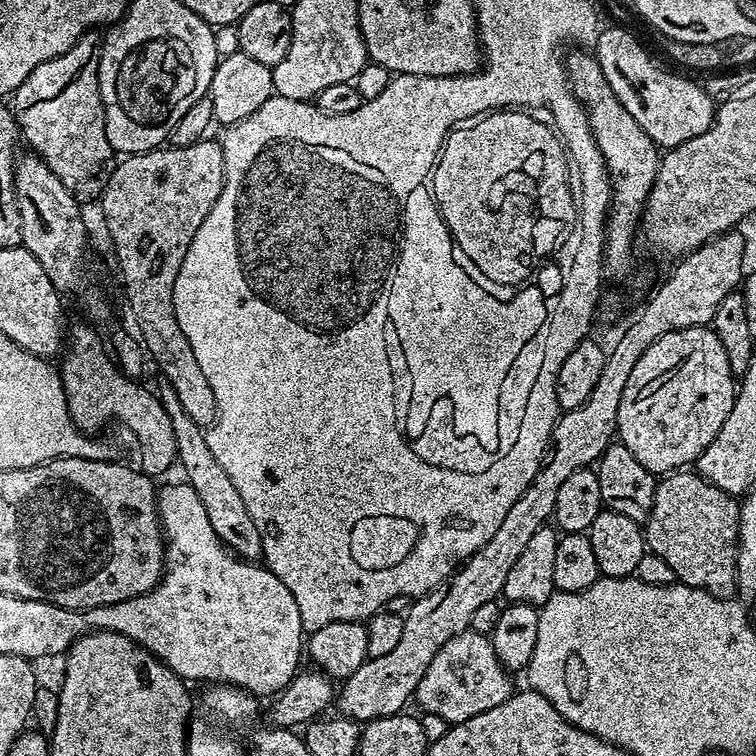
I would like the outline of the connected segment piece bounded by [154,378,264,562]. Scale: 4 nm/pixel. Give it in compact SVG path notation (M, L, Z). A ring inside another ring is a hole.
M163 378L157 379L154 384L155 391L158 393L162 406L166 414L170 414L170 426L174 430L174 446L176 447L176 459L179 467L184 467L183 479L198 493L199 500L202 501L202 507L205 508L206 514L210 517L210 526L214 526L214 534L224 543L229 552L237 555L242 560L256 562L264 555L262 550L262 538L258 534L258 526L254 526L254 518L246 510L242 503L242 494L230 482L230 474L222 470L218 463L218 458L214 458L214 453L210 451L208 437L205 429L199 428L182 410L182 402L178 402L178 394L174 394L174 386L166 382Z

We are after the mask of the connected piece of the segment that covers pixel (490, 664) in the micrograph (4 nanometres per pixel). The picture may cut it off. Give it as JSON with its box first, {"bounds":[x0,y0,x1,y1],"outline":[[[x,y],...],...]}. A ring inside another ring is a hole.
{"bounds":[414,630,514,726],"outline":[[[471,630],[460,632],[450,638],[450,642],[446,642],[446,646],[438,650],[438,654],[434,654],[434,662],[430,662],[426,674],[422,674],[422,682],[418,682],[414,704],[420,707],[421,713],[429,712],[438,714],[438,718],[446,718],[449,726],[461,724],[474,718],[474,714],[486,714],[486,710],[494,710],[494,706],[502,706],[502,702],[509,700],[514,691],[511,679],[513,677],[508,669],[498,662],[498,654],[494,654],[492,641],[485,633]]]}

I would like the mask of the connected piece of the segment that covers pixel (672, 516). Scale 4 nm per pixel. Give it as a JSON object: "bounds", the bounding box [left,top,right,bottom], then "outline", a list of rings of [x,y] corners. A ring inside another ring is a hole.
{"bounds":[642,470,740,596],"outline":[[[692,470],[667,473],[657,483],[654,502],[642,524],[647,551],[658,554],[674,570],[677,581],[715,596],[737,595],[736,545],[740,538],[737,497],[722,491]]]}

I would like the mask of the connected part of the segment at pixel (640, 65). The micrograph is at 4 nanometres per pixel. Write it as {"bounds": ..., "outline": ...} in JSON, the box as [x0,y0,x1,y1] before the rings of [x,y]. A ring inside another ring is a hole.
{"bounds":[594,26,714,150],"outline":[[[624,26],[601,27],[594,45],[594,55],[610,90],[626,106],[630,118],[646,130],[646,134],[661,149],[667,150],[674,146],[682,146],[682,142],[690,142],[690,138],[698,138],[712,124],[714,115],[714,101],[706,94],[706,90],[699,83],[687,80],[684,76],[675,76],[672,72],[667,72],[664,68],[659,68],[652,61],[652,56],[636,41],[636,36],[632,32],[627,32]]]}

